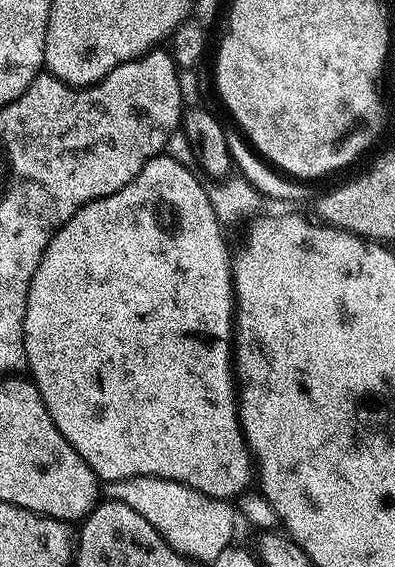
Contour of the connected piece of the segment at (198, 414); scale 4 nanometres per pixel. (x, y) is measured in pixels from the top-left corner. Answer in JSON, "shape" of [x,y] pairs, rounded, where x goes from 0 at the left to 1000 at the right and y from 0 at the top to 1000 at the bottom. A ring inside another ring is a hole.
{"shape":[[[423,275],[385,279],[359,303],[329,317],[299,339],[258,346],[218,360],[127,423],[86,494],[76,494],[76,515],[66,529],[61,559],[61,612],[66,614],[68,658],[91,675],[101,704],[127,727],[127,741],[147,748],[147,762],[177,776],[177,790],[218,811],[218,818],[256,852],[296,850],[349,840],[390,840],[471,854],[534,878],[605,880],[643,850],[643,810],[618,772],[608,744],[603,674],[592,665],[592,455],[577,450],[567,429],[570,400],[552,388],[532,360],[532,346],[509,316],[473,293]],[[395,363],[435,363],[446,400],[423,406],[395,379]]]}

